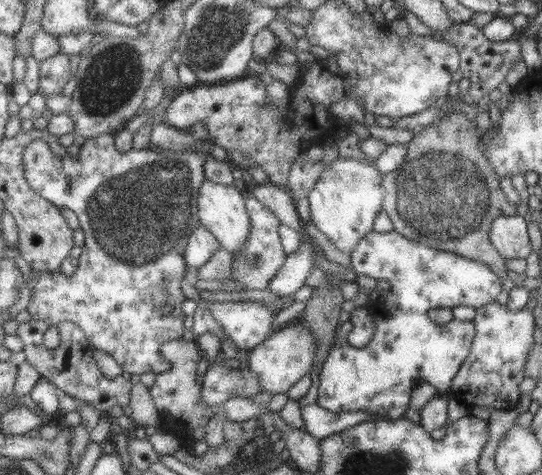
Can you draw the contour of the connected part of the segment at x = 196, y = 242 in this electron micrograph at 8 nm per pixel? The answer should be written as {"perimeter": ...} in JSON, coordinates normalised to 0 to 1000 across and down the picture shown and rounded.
{"perimeter":[[[373,474],[349,499],[345,518],[347,526],[339,533],[349,564],[369,566],[406,528],[410,514],[382,476]]]}

